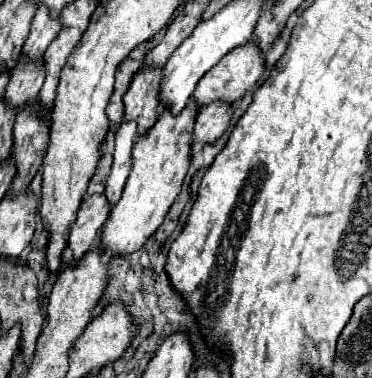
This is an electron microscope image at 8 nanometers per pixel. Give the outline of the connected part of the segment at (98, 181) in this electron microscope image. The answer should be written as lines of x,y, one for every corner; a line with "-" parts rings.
111,152
103,154
101,160
99,160
99,164
97,164
95,176
93,176
93,180
89,182
89,190
87,190
87,194
97,194
97,192
101,194
101,192
105,190
105,182
107,182
111,164
113,164
113,156
111,156

